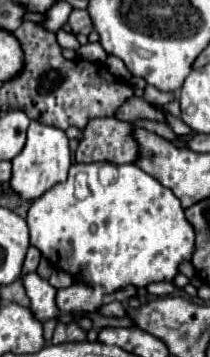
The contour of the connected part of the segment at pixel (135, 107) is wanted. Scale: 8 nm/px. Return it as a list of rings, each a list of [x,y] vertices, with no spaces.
[[[130,98],[126,100],[126,104],[122,104],[122,108],[116,112],[116,116],[120,120],[138,120],[138,118],[148,118],[154,122],[166,122],[166,116],[156,110],[154,106],[150,106],[144,98]]]

